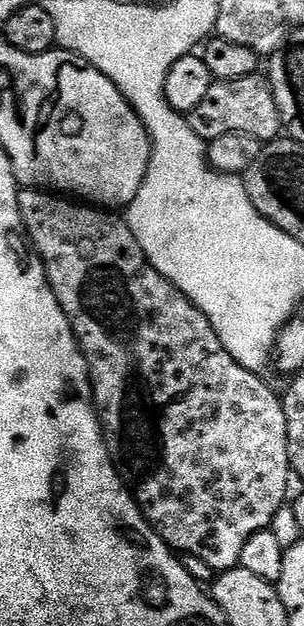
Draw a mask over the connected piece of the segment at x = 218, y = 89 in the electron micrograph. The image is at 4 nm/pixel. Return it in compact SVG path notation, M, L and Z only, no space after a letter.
M259 73L242 76L242 80L213 81L210 92L198 108L194 108L186 115L190 128L194 128L196 135L204 139L205 143L213 142L218 136L226 136L230 132L252 134L262 144L267 144L282 134L282 123L278 104L274 100L272 86L267 77Z

